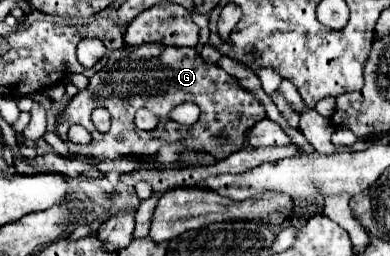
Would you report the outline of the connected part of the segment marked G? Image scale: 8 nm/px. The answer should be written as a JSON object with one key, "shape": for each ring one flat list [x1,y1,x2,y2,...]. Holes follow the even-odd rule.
{"shape":[[143,44,141,58,139,58,139,46,123,46,119,50,107,52,107,66,95,72,87,88,81,90,69,102,69,106,65,108,63,116,57,122,55,132,67,144,69,152,87,154,95,160,115,160,127,154,137,156,155,154,161,144,175,142,179,138,185,140,187,150,207,150,215,154,219,160,223,160,245,144,243,140,239,140,239,132,243,132,243,128,251,128,263,118,265,118,263,104,249,90,241,88,237,78,229,76,219,64,205,62,195,52,195,48],[183,102,195,102,201,108,201,116,193,126,181,126,167,116,177,104],[99,106,107,108,113,118,111,130,105,134,97,132,91,122,91,110],[141,106,159,116,157,128,149,132,137,130,133,118],[71,124,85,126,91,132,91,142,85,146,73,144,67,138,67,130],[223,148,229,148,229,154,223,154]]}

